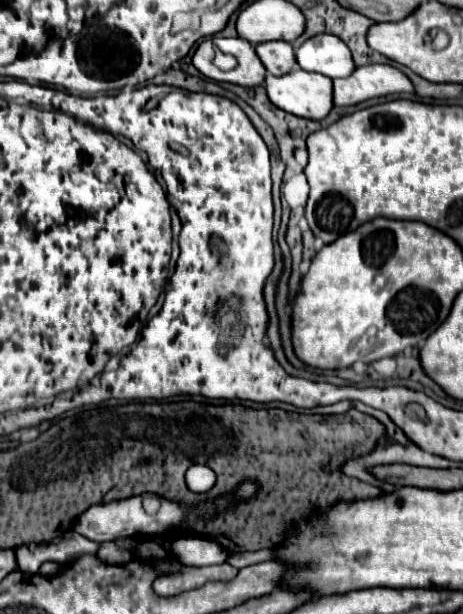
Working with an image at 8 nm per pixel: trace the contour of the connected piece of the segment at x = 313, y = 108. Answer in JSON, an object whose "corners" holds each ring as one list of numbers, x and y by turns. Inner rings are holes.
{"corners":[[302,69,280,77,266,73,264,89,278,109,298,117,324,119,332,109,332,81,320,73]]}

